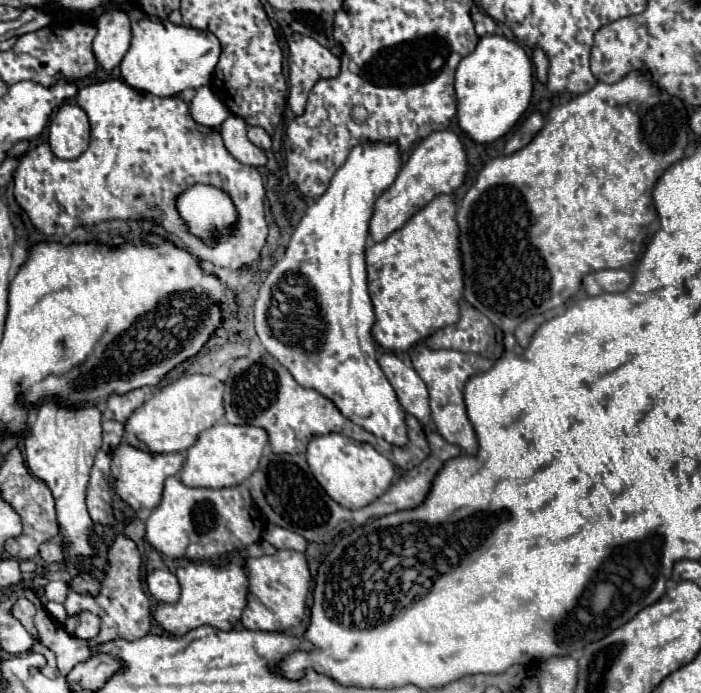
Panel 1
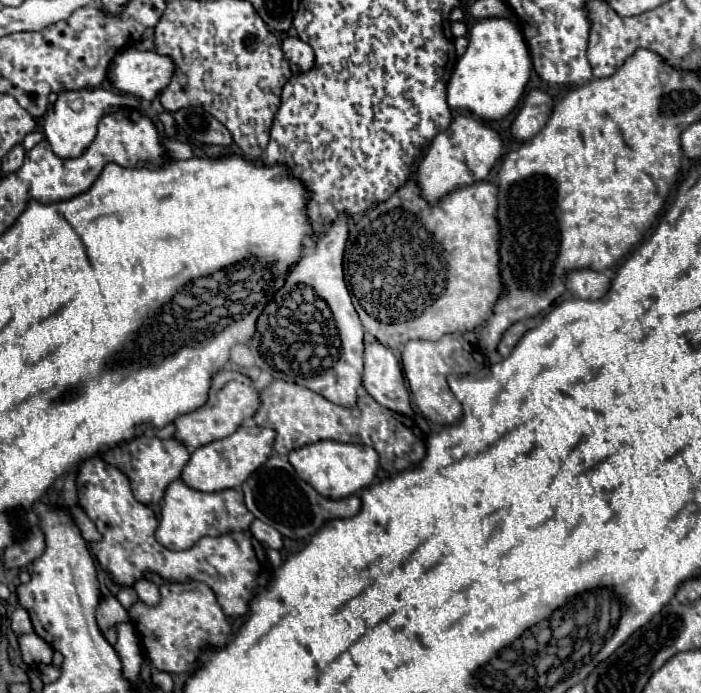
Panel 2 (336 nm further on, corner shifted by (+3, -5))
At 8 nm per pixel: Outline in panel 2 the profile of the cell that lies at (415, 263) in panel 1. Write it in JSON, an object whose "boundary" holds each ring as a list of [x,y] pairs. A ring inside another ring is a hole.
{"boundary":[[[410,180],[386,202],[364,212],[350,228],[344,254],[344,278],[364,330],[380,344],[398,350],[412,338],[440,340],[444,334],[468,332],[482,326],[502,292],[498,274],[498,224],[494,216],[496,204],[496,184],[474,182],[450,192],[438,204],[428,206],[420,198],[416,182]]]}

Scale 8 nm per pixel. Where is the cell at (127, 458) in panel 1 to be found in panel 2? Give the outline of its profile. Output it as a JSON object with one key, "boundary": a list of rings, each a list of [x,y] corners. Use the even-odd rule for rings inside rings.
{"boundary":[[[142,434],[130,442],[122,442],[118,446],[114,446],[112,450],[108,450],[102,456],[110,466],[116,466],[118,470],[122,470],[132,486],[132,494],[138,502],[142,504],[158,504],[164,498],[164,490],[166,486],[180,478],[180,472],[184,468],[184,464],[188,462],[190,454],[186,450],[184,444],[180,444],[178,440],[170,438],[170,440],[160,440],[156,436],[148,436]]]}

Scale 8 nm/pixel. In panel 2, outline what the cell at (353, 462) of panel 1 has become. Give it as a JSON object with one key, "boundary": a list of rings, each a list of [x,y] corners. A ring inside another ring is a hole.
{"boundary":[[[320,440],[316,444],[302,446],[298,450],[292,450],[288,458],[290,458],[290,464],[296,468],[296,474],[304,482],[312,484],[316,492],[332,500],[348,498],[368,488],[378,470],[378,452],[374,448],[360,446],[360,444],[342,444],[334,440]]]}

